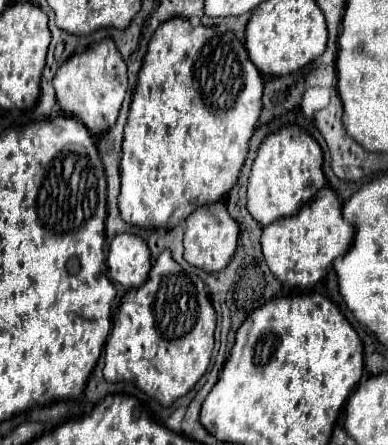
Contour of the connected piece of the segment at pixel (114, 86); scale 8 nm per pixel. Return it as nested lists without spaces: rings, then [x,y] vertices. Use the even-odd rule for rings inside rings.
[[[105,38],[85,52],[73,54],[65,64],[61,64],[53,78],[53,86],[61,110],[69,116],[79,118],[89,128],[89,132],[99,136],[105,134],[119,116],[127,90],[127,66],[115,42],[111,38]]]

